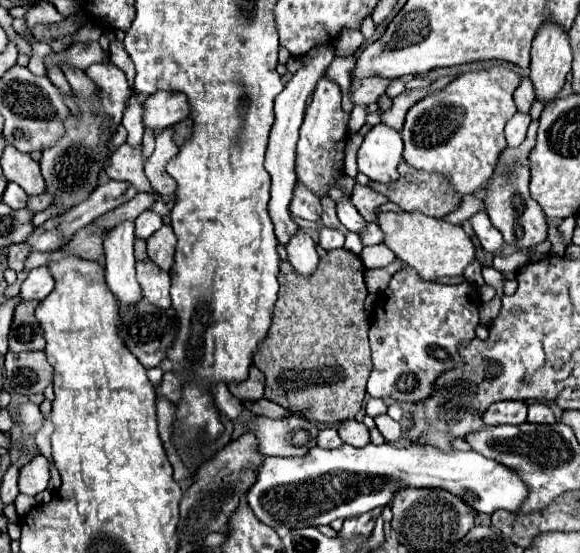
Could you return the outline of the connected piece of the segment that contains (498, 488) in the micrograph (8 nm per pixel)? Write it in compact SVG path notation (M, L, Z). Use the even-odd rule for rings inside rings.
M343 444L341 448L335 450L325 450L325 448L311 448L305 456L269 456L263 460L261 468L257 470L257 480L247 492L249 496L249 506L253 514L267 526L279 528L281 526L293 530L293 528L305 528L305 526L321 526L321 524L331 524L337 518L351 518L363 512L369 512L379 506L387 506L393 500L393 494L405 486L415 486L415 488L443 488L453 492L455 496L463 498L469 506L473 506L477 512L493 514L497 510L509 510L509 512L519 512L523 506L523 500L527 500L527 484L519 478L517 472L511 468L485 458L473 450L461 452L441 452L431 446L415 446L411 444L409 448L395 448L391 444L367 444L363 448L347 446Z

